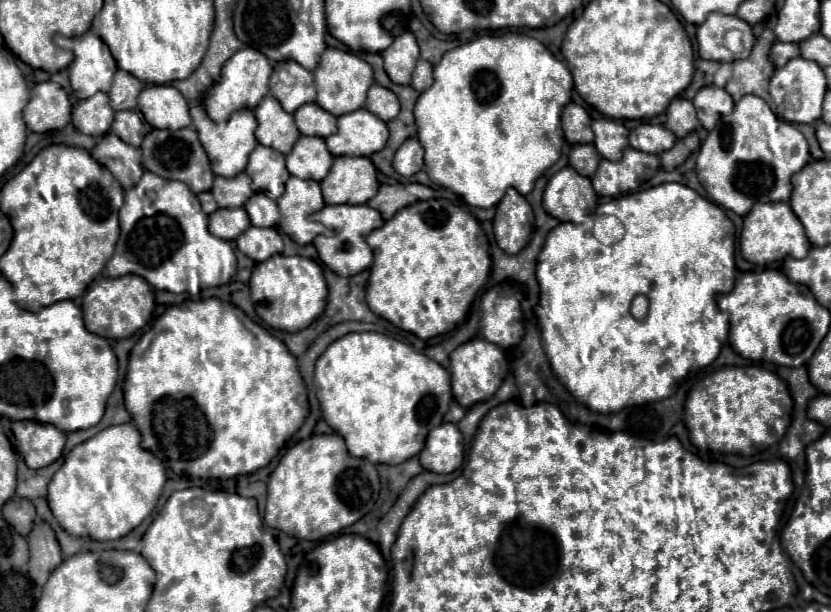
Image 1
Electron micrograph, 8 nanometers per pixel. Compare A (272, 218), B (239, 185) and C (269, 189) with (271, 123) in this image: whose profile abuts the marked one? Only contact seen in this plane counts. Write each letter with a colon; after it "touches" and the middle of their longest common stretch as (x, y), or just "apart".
A: apart
B: apart
C: touches (272, 148)

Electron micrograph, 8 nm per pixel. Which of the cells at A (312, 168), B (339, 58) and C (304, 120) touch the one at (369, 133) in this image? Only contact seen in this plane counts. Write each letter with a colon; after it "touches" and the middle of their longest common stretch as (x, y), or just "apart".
A: touches (327, 148)
B: touches (350, 112)
C: touches (336, 128)

